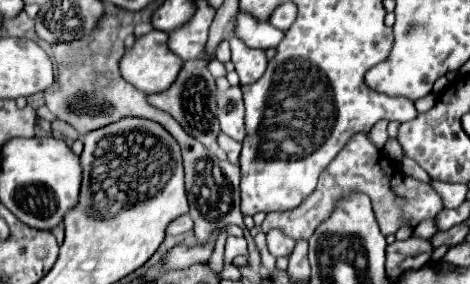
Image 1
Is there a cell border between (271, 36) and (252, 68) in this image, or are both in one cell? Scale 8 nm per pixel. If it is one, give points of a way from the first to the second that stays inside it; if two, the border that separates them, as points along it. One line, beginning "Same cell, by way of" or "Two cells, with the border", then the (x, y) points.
Two cells, with the border (232, 37), (236, 37), (238, 38), (238, 40), (241, 40), (244, 44), (246, 44), (246, 46), (248, 46), (248, 48), (264, 50)

